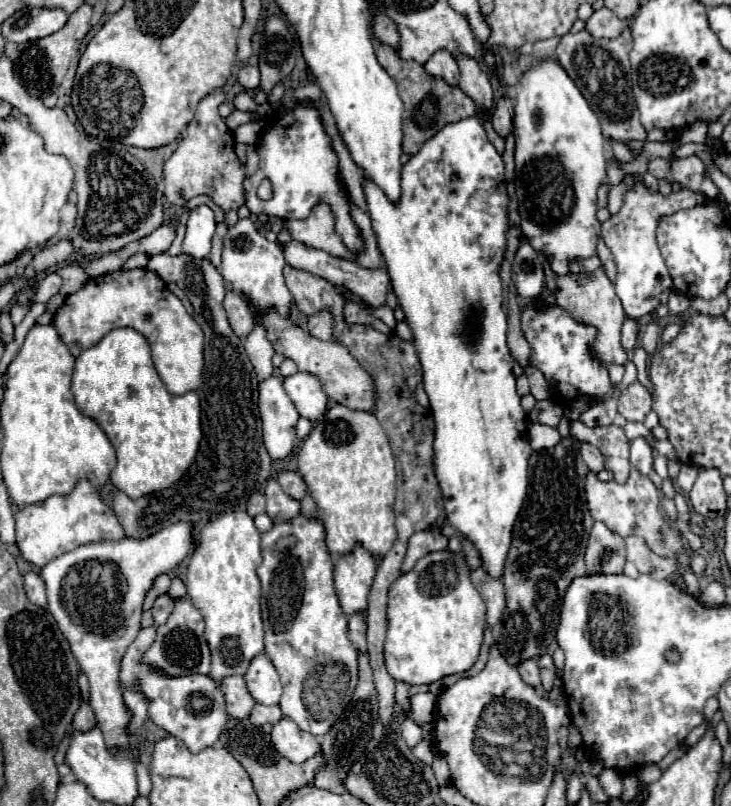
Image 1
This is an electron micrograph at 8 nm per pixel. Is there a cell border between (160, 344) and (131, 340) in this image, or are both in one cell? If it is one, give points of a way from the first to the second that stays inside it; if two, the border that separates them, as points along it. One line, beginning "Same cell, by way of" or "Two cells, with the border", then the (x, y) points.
Two cells, with the border (93, 347), (113, 329), (132, 327), (139, 330), (139, 333), (149, 342), (155, 369), (165, 384)

